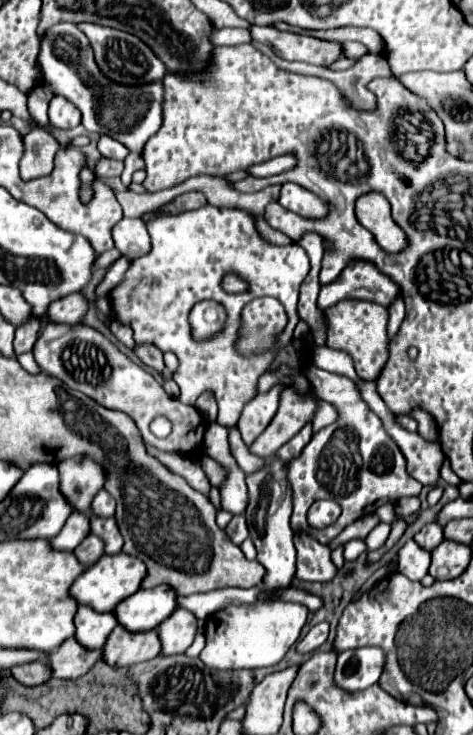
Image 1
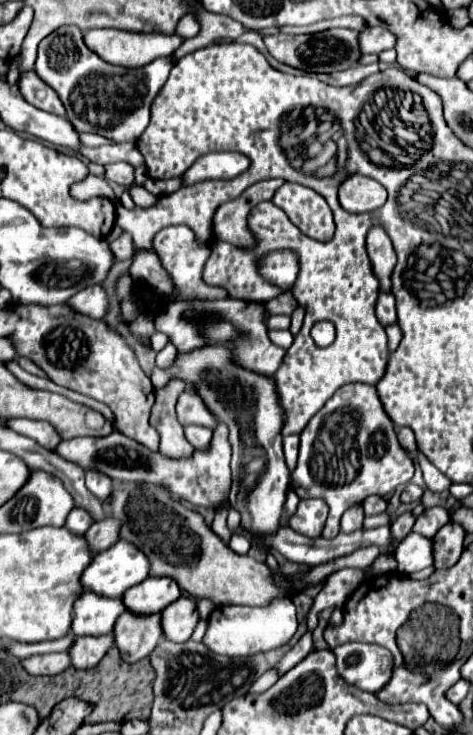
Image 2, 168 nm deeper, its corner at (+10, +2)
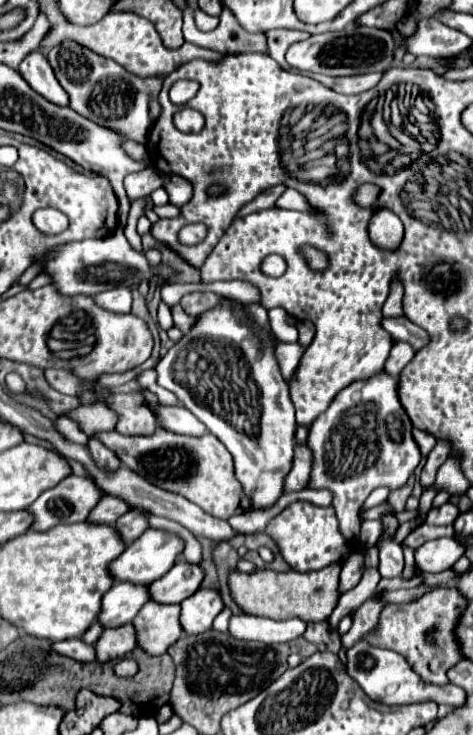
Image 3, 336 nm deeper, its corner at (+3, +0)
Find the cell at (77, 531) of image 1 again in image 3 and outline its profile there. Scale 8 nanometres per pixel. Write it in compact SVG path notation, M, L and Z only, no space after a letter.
M105 495L103 501L99 501L99 505L91 511L91 517L87 521L91 523L109 523L113 525L123 513L127 513L131 509L131 505L119 497L113 495Z

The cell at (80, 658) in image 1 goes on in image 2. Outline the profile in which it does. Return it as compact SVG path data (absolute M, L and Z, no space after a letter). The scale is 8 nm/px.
M102 635L102 637L76 637L72 647L68 649L70 663L74 669L90 669L94 667L106 651L112 647L114 639L112 635Z

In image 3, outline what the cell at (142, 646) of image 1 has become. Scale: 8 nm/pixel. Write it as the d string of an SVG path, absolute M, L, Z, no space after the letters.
M149 601L139 611L133 625L137 629L137 641L147 653L163 655L183 635L179 611L181 605L163 605L157 601Z

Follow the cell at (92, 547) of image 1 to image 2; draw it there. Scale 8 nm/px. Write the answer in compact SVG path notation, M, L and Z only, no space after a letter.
M110 515L100 521L100 523L94 523L86 533L84 533L84 539L88 541L88 549L92 555L112 547L116 541L118 541L118 523L116 519L112 519Z

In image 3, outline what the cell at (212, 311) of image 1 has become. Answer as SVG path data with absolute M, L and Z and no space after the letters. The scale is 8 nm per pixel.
M157 405L157 421L163 429L167 431L175 431L175 433L185 433L185 435L203 435L207 429L203 423L199 423L199 419L193 413L187 413L187 409L183 409L181 405Z

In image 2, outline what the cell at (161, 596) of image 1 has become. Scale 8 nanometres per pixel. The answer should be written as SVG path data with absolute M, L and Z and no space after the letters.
M148 577L142 583L130 587L124 593L122 603L126 611L134 615L154 615L160 613L172 601L176 601L180 595L180 587L172 579Z

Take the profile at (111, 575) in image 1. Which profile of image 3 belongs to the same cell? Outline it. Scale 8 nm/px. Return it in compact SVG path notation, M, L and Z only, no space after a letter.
M147 529L135 543L131 543L111 565L111 573L117 581L129 581L129 583L141 583L151 585L159 577L163 577L179 559L179 555L185 549L185 541L177 533L169 533L163 529Z

